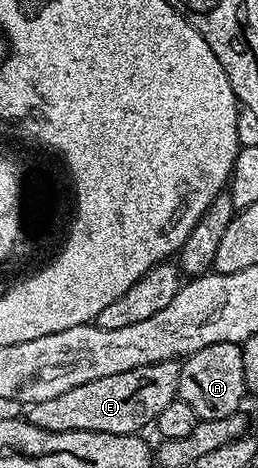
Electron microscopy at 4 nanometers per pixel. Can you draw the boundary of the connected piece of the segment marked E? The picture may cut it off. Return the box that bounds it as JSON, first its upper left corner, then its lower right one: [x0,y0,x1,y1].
[27,360,180,436]

